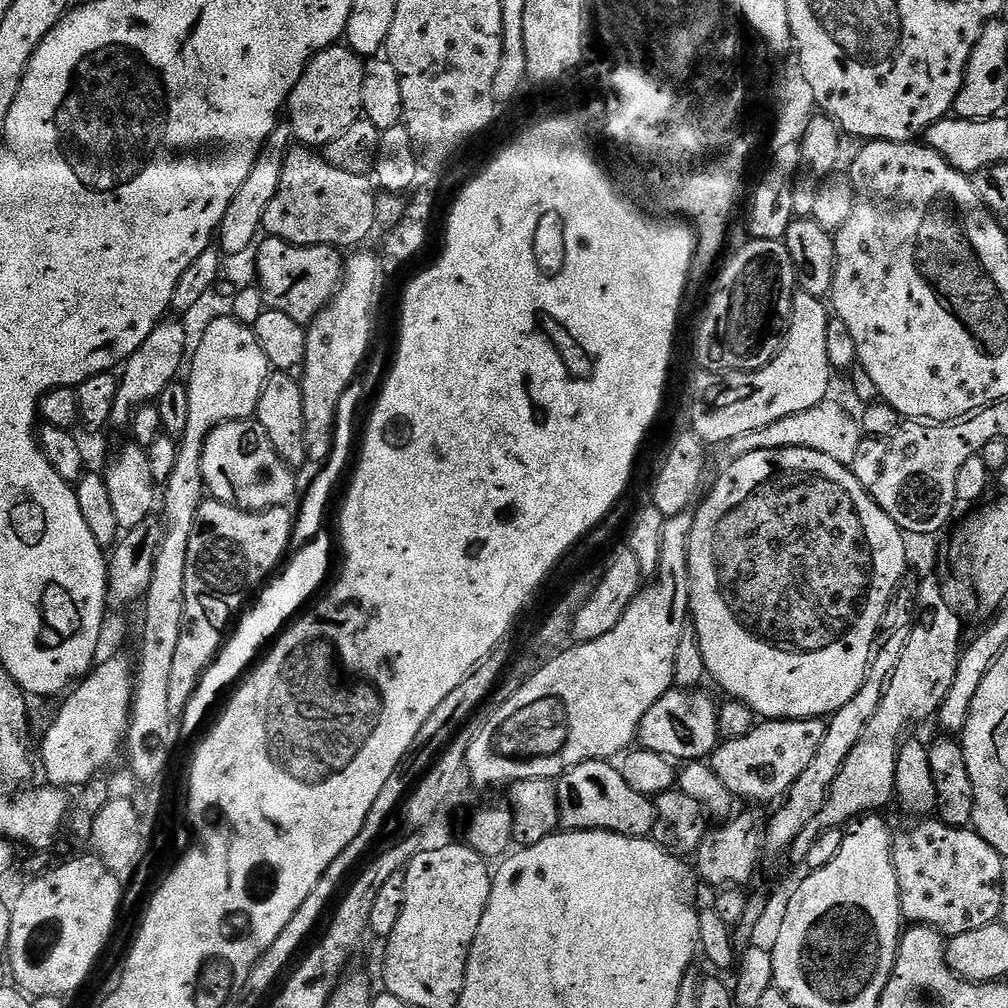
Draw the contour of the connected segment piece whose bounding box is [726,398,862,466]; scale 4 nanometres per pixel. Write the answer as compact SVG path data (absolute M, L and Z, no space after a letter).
M829 398L822 401L818 406L810 406L810 410L802 410L802 414L790 414L790 418L782 418L762 430L754 430L742 434L738 438L729 440L726 445L726 451L729 457L735 458L745 456L754 450L778 450L779 448L809 448L818 450L818 454L826 454L826 458L834 458L834 462L839 464L852 465L854 454L858 454L858 446L862 439L862 424L859 419L856 420L840 404L835 404L835 399Z

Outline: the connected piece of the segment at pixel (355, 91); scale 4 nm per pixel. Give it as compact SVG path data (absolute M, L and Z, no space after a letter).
M347 46L326 48L313 56L308 69L304 71L304 77L288 95L286 105L292 135L301 145L323 146L334 142L338 134L346 134L346 130L350 130L350 126L361 119L364 65L365 61Z

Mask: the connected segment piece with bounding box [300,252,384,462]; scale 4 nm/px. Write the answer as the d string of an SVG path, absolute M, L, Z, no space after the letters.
M360 252L357 256L348 256L344 266L344 278L340 281L340 287L336 290L330 303L312 319L307 325L308 341L306 342L306 354L302 369L302 383L300 389L304 395L302 414L306 418L306 450L309 461L324 462L332 452L333 440L336 430L336 411L339 408L339 400L343 392L357 379L356 371L372 344L372 323L376 320L376 303L380 300L380 287L384 284L384 276L380 273L379 255L371 256L368 252Z

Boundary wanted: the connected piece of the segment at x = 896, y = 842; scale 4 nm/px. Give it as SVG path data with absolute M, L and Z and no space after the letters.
M928 818L917 824L920 824L917 828L909 832L897 831L892 837L892 861L898 878L901 917L909 925L934 928L948 938L997 923L1006 902L1005 889L1002 887L1005 857L971 827L951 828L936 818Z

